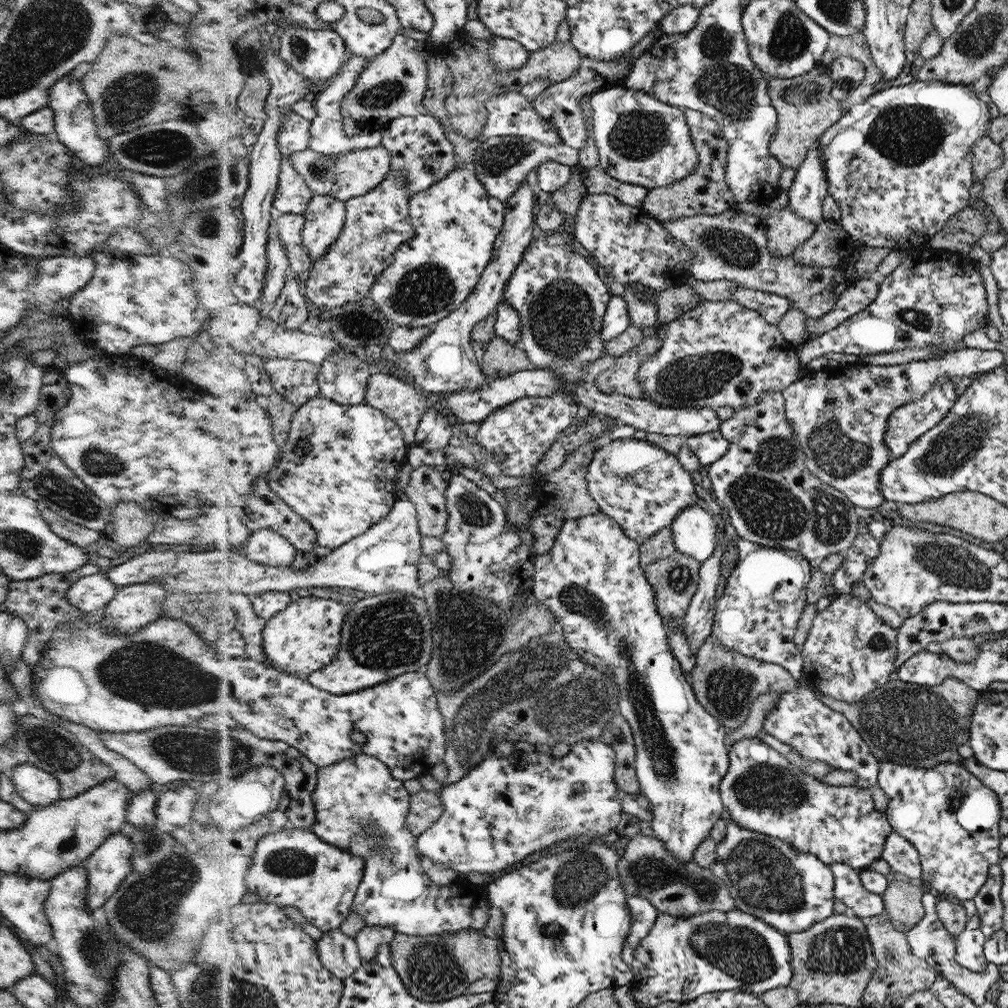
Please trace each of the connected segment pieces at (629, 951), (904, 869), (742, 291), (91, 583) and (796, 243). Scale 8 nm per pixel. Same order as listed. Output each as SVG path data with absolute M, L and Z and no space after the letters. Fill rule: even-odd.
M639 896L629 897L627 899L627 906L631 910L632 924L631 932L623 946L622 957L630 965L634 960L638 945L645 936L648 936L650 929L658 918L659 912L655 906L652 906L649 900Z
M895 830L887 836L882 859L888 862L890 869L905 878L920 878L922 866L919 853L910 841L900 836Z
M738 286L730 291L732 301L738 302L744 308L760 313L769 323L777 326L782 316L790 309L790 300L770 292L746 289Z
M105 572L83 576L69 586L69 603L84 613L92 615L93 620L103 618L107 604L116 596L117 586L109 580Z
M789 204L782 210L772 210L764 220L772 257L787 258L813 235L817 225L795 215Z

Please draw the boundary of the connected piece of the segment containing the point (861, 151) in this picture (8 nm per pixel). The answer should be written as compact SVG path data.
M943 80L916 81L906 85L890 86L870 95L862 104L846 106L845 113L838 123L834 123L824 131L818 140L819 150L823 156L825 177L827 182L827 195L836 200L841 210L840 227L844 229L849 238L862 242L870 248L886 248L888 250L906 251L928 243L932 236L936 236L950 216L962 210L968 204L968 190L972 188L972 146L979 142L988 131L990 112L988 104L982 102L970 85L952 84Z

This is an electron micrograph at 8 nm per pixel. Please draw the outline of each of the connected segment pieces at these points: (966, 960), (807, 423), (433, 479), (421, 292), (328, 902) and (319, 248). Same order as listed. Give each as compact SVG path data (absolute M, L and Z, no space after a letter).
M973 915L955 940L955 961L972 972L985 972L990 967L984 958L984 943L987 938L979 926L979 916Z
M958 348L955 351L948 351L942 356L937 356L936 359L928 360L916 360L907 362L906 364L888 365L888 366L876 366L870 364L848 364L839 368L826 367L822 371L812 371L799 379L796 383L793 383L791 387L782 391L784 400L786 401L786 415L789 423L792 424L793 431L795 432L796 440L801 444L802 450L806 457L806 468L811 470L811 474L818 477L822 482L829 484L845 494L848 500L851 500L856 506L860 508L877 508L885 498L882 493L882 489L879 488L879 482L881 480L881 472L884 467L890 462L889 448L884 442L885 428L887 427L887 420L894 414L896 410L903 407L910 402L919 401L929 390L936 385L936 381L942 377L951 377L954 380L960 380L960 377L970 377L977 373L986 373L992 371L994 368L998 368L999 364L1002 364L1007 359L1007 355L1002 351L995 350L980 350L976 348Z
M420 464L413 469L405 491L417 504L423 536L443 538L447 533L450 513L446 491L450 486L443 468Z
M471 167L453 170L444 180L437 182L432 188L415 194L411 198L411 215L417 228L416 237L412 238L412 240L405 243L403 247L399 249L399 252L396 254L396 261L392 264L391 268L388 268L388 271L385 271L384 274L379 277L375 288L373 288L372 299L378 304L382 312L400 326L418 328L439 323L441 320L448 319L454 312L462 309L464 303L468 301L468 297L471 296L471 293L479 284L480 276L483 275L487 265L494 259L495 241L500 235L500 229L503 223L503 204L504 202L487 193L476 172L474 172Z
M284 829L262 837L253 858L246 879L249 892L259 894L264 902L296 906L323 932L340 929L348 920L366 874L364 858L330 844L310 829Z
M316 195L305 214L307 223L303 231L304 244L314 264L328 256L344 232L347 223L347 202L337 196Z

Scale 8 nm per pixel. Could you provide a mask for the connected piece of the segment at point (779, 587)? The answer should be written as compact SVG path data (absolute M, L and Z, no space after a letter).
M738 537L737 565L727 579L724 594L715 604L712 636L725 648L738 651L763 663L783 666L792 678L803 676L803 655L794 643L799 619L808 603L807 587L811 582L812 564L807 557L792 550L772 549Z

